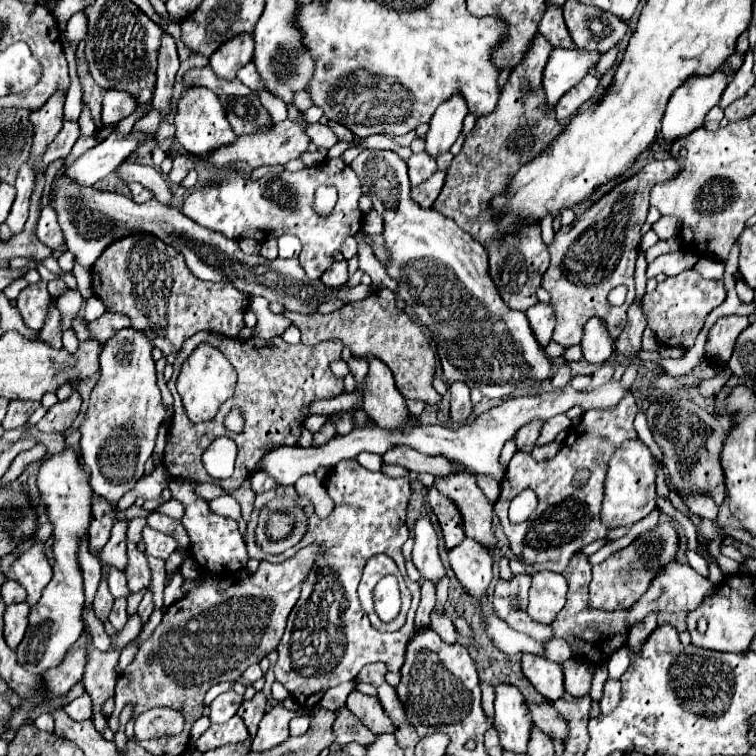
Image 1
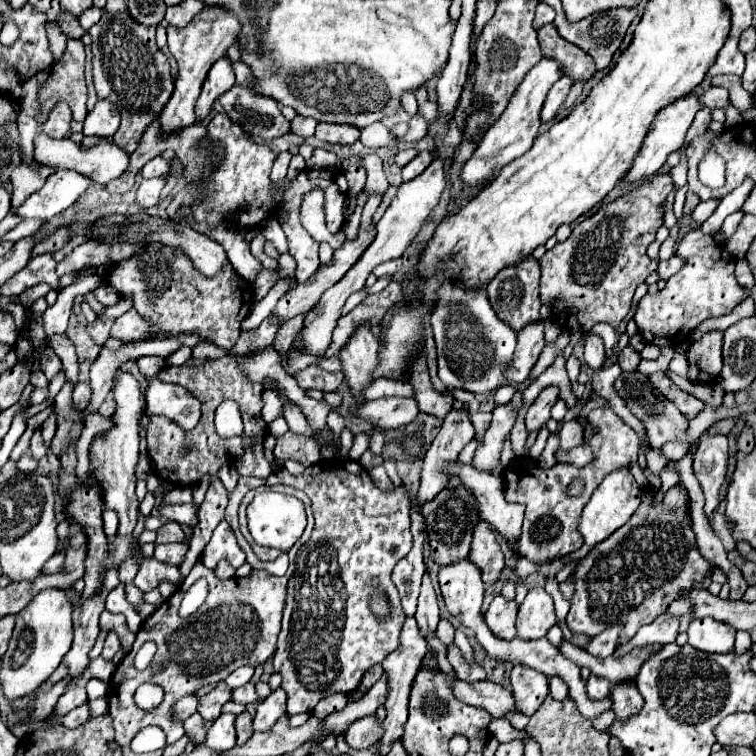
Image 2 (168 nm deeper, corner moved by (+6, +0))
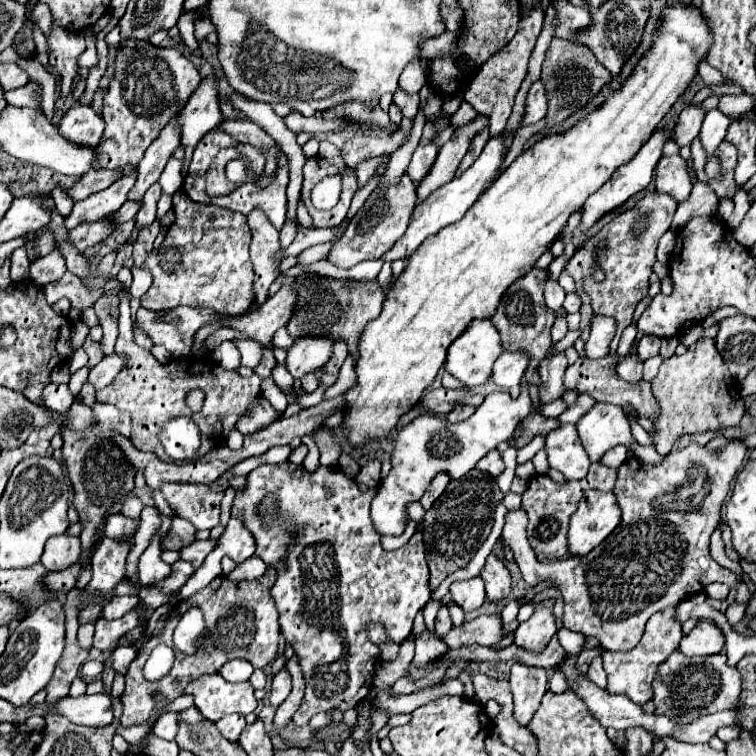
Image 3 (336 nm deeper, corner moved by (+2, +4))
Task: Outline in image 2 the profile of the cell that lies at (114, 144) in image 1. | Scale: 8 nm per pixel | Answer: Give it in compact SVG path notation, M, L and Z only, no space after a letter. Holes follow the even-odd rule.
M58 169L46 179L38 193L26 199L26 203L18 209L18 215L50 221L50 217L68 209L90 185L92 181L88 177L68 169Z

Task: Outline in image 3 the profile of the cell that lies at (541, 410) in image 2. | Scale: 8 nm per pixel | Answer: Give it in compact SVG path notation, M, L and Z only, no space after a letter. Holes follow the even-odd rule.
M550 347L546 359L540 363L540 379L542 379L542 389L540 389L540 401L542 403L552 403L554 399L562 397L562 379L564 371L568 367L568 359L564 353L554 353L554 347Z

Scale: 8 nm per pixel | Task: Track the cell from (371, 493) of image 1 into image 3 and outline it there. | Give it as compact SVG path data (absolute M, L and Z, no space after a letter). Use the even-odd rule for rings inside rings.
M290 461L284 463L264 463L258 465L248 475L248 485L242 493L236 495L232 517L238 517L256 539L256 555L274 566L278 579L272 587L272 597L280 613L282 635L292 643L294 651L300 657L300 667L306 679L306 695L300 709L294 713L294 725L308 725L310 717L320 711L348 711L358 707L372 689L372 677L380 657L380 649L366 637L366 621L382 621L388 635L402 643L410 631L416 613L428 603L428 565L424 555L424 543L420 533L414 535L404 547L396 551L384 551L380 545L380 535L374 531L370 519L370 503L376 495L376 489L362 493L354 479L342 475L338 469L320 467L316 473L306 473L300 465ZM330 489L332 497L326 497ZM266 495L276 497L276 515L270 525L264 525L258 519L258 505Z

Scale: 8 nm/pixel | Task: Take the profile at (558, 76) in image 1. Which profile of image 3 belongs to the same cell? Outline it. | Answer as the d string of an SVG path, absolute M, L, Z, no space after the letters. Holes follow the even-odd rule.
M502 135L500 137L494 137L488 141L488 145L484 147L484 151L480 153L480 157L472 163L472 167L468 171L464 171L460 177L448 181L446 185L438 187L428 199L424 199L412 213L412 219L410 219L410 225L408 225L408 231L402 239L396 241L396 245L386 251L380 259L382 261L398 261L398 259L408 259L430 235L436 235L442 227L458 221L474 203L476 199L480 197L484 185L496 175L496 169L502 165L502 159L504 159L504 151L502 151Z

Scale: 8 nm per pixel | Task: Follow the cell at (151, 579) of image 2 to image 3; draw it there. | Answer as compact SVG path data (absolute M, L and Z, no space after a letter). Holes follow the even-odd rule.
M176 561L174 565L172 565L172 575L168 577L168 579L164 579L162 583L158 583L158 585L154 585L154 587L158 587L158 589L162 589L164 593L170 593L170 591L180 591L184 585L186 585L186 581L192 577L196 573L196 567L194 565L190 565L188 561Z

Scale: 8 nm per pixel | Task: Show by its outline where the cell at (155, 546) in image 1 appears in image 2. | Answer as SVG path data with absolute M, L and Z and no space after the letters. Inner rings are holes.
M156 543L154 559L162 561L162 563L168 563L168 565L180 565L186 549L188 549L186 543L164 543L164 545Z

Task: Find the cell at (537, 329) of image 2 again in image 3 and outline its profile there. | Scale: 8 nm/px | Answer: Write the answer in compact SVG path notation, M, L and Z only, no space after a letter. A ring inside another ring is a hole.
M502 353L502 357L498 357L498 361L494 363L492 369L492 381L510 391L512 395L518 395L520 391L520 379L528 367L530 357L528 355L518 355L518 353Z

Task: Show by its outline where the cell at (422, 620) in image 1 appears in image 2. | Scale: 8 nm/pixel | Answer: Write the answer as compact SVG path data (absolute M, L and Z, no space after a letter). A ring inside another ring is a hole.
M406 617L404 621L404 627L402 627L402 633L400 633L400 645L396 651L392 651L384 661L382 661L382 667L386 671L386 677L388 677L388 695L386 695L386 721L384 721L384 737L382 737L382 755L386 755L390 751L390 745L392 741L400 739L402 737L402 729L408 721L408 693L410 693L410 685L412 685L412 679L424 659L428 651L428 645L426 645L426 637L422 637L422 633L418 633L418 623L414 621L414 617Z

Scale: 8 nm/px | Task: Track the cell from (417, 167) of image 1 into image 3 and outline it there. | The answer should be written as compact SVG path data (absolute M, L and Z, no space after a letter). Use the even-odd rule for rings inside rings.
M434 143L420 145L414 151L412 161L410 161L408 169L406 169L406 173L412 177L414 183L420 183L428 175L428 171L432 169L432 165L436 161L436 155L438 155L438 145L434 145Z

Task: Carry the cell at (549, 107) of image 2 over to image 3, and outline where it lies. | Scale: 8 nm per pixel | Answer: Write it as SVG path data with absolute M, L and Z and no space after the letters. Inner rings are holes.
M534 81L526 95L526 113L524 113L522 125L532 125L532 123L540 121L546 115L546 103L548 103L548 99L546 99L542 81Z

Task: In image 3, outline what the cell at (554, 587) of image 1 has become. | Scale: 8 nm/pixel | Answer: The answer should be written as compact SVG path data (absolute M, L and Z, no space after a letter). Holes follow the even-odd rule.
M538 607L534 611L534 615L526 621L520 623L516 633L514 633L514 643L520 649L528 649L532 653L540 653L546 649L548 641L552 639L552 635L558 631L554 615L548 607Z

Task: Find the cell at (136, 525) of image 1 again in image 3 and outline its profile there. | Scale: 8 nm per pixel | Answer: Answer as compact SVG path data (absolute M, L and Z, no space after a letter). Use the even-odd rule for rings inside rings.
M162 483L162 495L178 517L190 521L197 530L211 530L220 523L220 503L226 487L214 483Z

